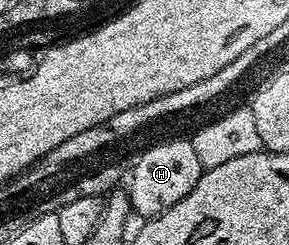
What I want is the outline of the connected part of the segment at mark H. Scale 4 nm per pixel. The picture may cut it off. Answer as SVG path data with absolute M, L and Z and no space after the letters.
M191 140L164 141L161 145L150 146L149 149L137 159L136 166L134 166L133 169L131 167L130 176L126 181L126 192L132 204L133 214L135 214L137 218L140 216L140 219L151 219L162 215L170 207L174 207L179 201L186 199L186 195L190 195L190 191L194 191L201 172L202 166L198 159L198 151L194 151Z

